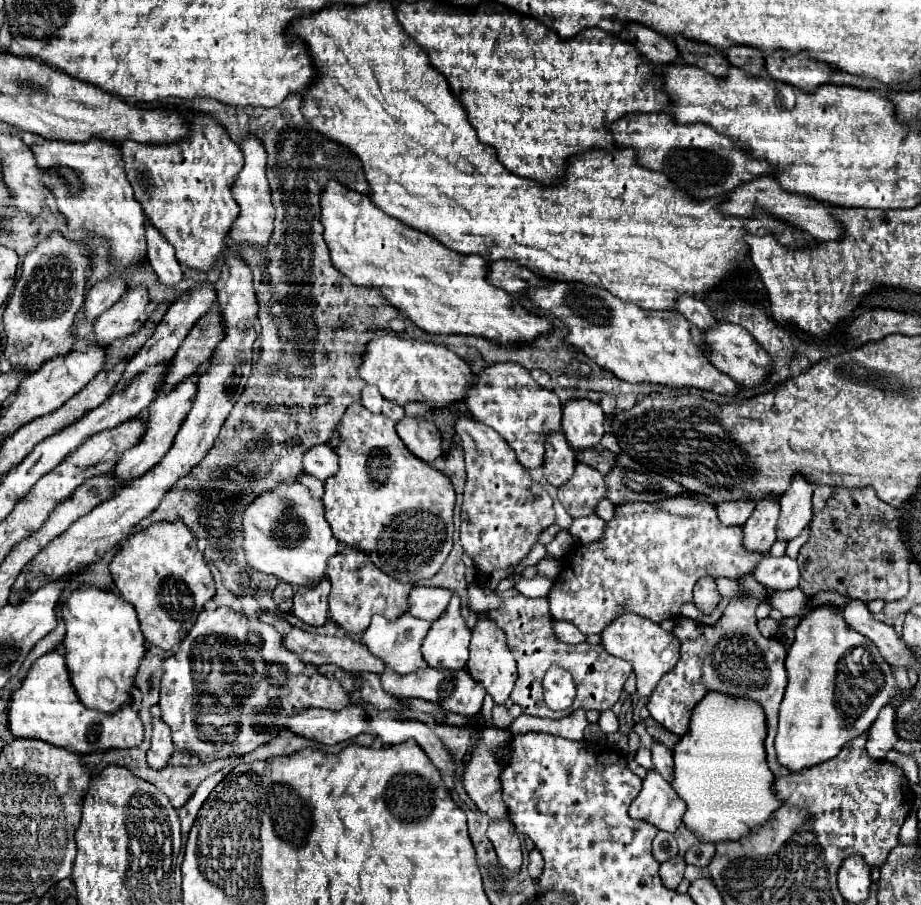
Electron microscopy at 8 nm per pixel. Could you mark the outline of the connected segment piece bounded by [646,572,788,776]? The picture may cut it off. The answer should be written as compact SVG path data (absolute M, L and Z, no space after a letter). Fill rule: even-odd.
M754 574L742 576L742 584L746 584L746 590L752 594L748 598L734 596L734 600L728 602L726 612L716 622L716 626L700 624L692 618L678 618L674 626L674 636L680 640L680 660L678 664L662 676L658 686L654 688L652 696L648 698L648 710L650 716L660 722L666 730L676 732L682 736L688 730L688 720L692 714L692 708L702 700L702 696L710 690L728 692L730 696L746 696L752 700L758 700L766 712L768 720L768 736L766 736L766 754L768 764L776 776L782 776L786 768L782 768L776 760L774 752L774 736L778 726L778 706L784 696L786 688L786 646L780 638L764 638L758 630L756 620L756 608L760 606L762 596L766 596L766 588L754 580Z

